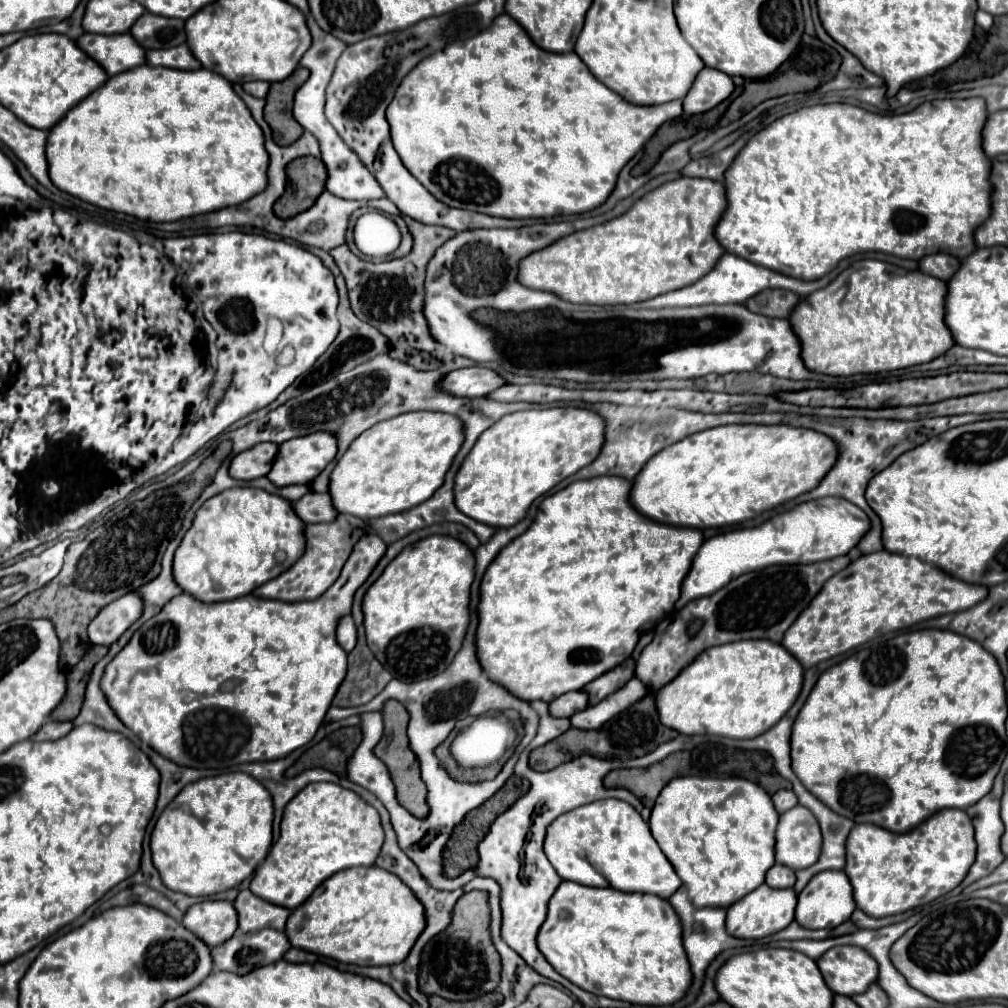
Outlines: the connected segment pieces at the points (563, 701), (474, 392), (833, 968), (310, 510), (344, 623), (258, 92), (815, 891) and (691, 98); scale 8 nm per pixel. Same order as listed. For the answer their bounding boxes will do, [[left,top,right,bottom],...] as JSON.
[[548,690,588,718],[438,366,504,398],[818,946,878,996],[292,492,338,524],[336,616,356,652],[242,80,270,98],[796,870,856,930],[684,68,734,114]]

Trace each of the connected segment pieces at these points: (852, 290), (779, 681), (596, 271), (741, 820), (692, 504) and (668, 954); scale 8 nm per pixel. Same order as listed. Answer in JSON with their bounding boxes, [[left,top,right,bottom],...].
[[788,260,954,376],[654,640,802,738],[518,176,726,306],[650,776,778,908],[630,424,836,530],[538,880,692,1006]]

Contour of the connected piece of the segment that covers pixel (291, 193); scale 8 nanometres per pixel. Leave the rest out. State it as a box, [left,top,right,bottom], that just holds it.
[274,156,326,218]

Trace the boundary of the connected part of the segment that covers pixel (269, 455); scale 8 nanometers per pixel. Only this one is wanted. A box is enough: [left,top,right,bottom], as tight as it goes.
[230,442,278,482]

